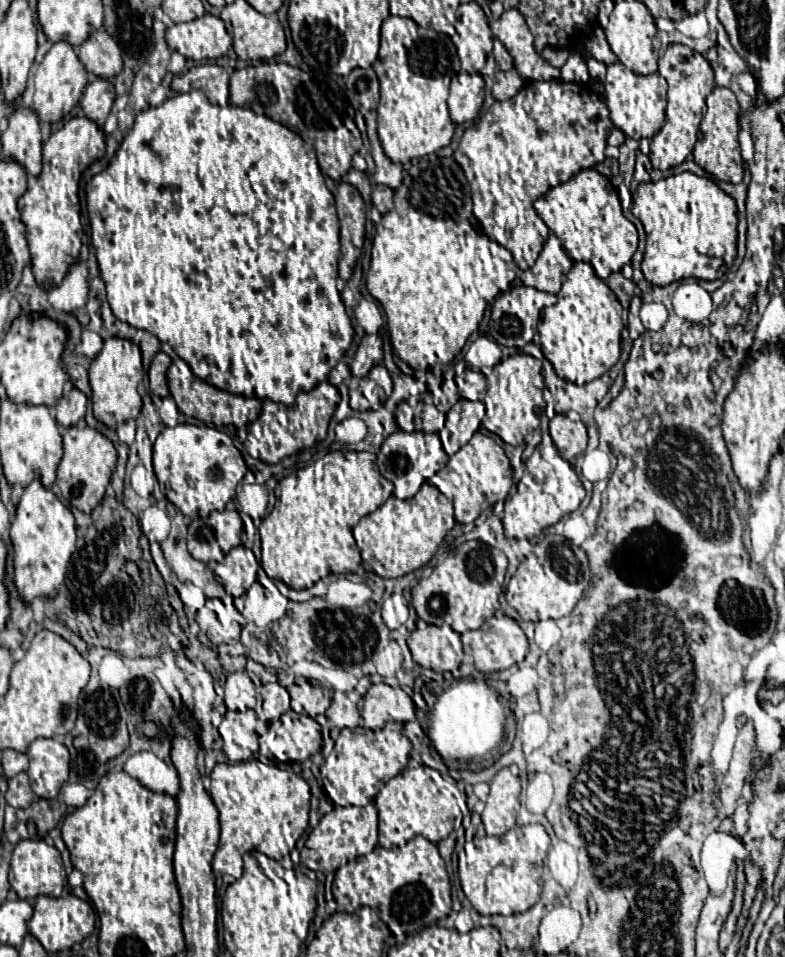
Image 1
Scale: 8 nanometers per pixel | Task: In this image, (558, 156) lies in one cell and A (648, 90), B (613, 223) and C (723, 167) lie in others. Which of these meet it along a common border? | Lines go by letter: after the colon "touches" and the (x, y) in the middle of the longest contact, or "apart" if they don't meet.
A: touches (608, 111)
B: touches (548, 190)
C: apart

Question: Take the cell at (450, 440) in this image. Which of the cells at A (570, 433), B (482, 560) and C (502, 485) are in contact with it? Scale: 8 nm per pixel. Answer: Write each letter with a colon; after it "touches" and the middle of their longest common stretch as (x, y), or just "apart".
A: apart
B: apart
C: touches (464, 444)

